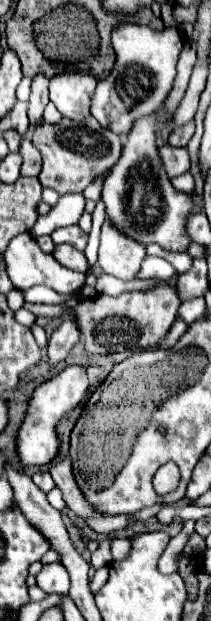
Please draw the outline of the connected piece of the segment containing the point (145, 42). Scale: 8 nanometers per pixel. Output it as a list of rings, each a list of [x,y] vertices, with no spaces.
[[[126,24],[116,28],[112,32],[116,66],[110,72],[110,76],[98,82],[96,86],[92,100],[92,116],[102,126],[110,128],[114,134],[128,134],[138,116],[154,112],[166,100],[168,92],[172,90],[172,82],[176,76],[176,62],[182,44],[184,38],[174,28],[164,32],[154,32],[152,28],[140,24]]]

